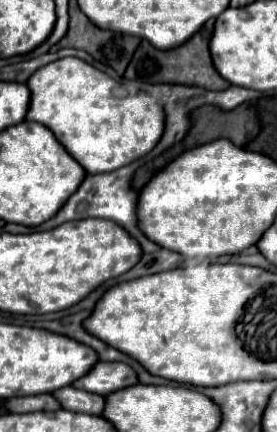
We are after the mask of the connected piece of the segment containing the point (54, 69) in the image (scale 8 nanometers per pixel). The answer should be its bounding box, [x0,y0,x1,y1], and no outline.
[25,57,165,173]

